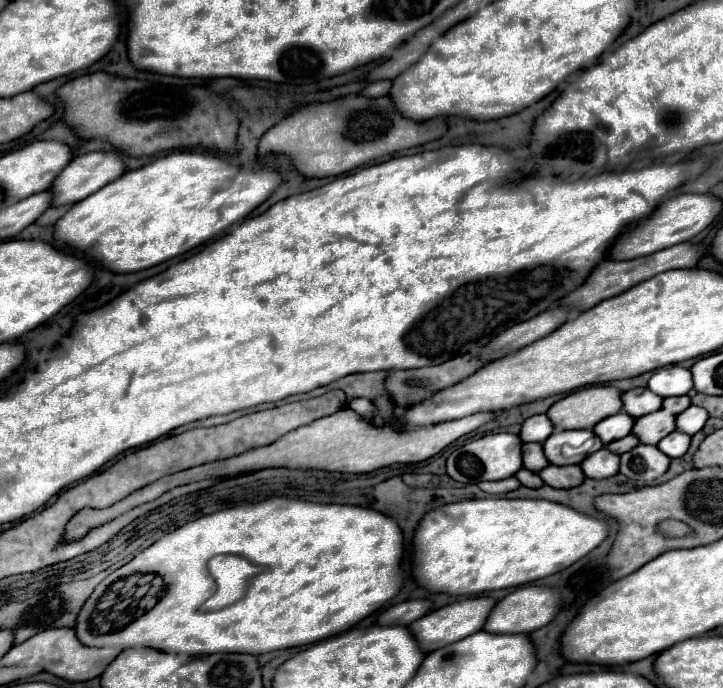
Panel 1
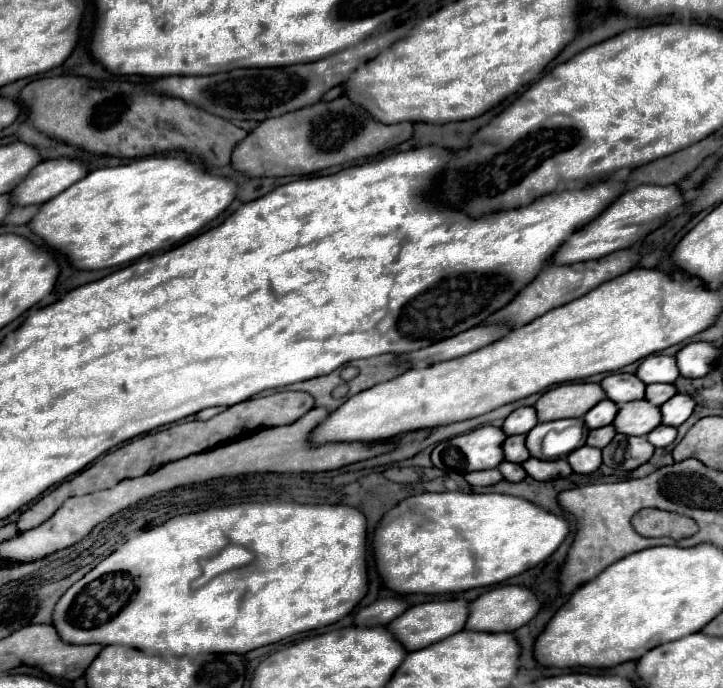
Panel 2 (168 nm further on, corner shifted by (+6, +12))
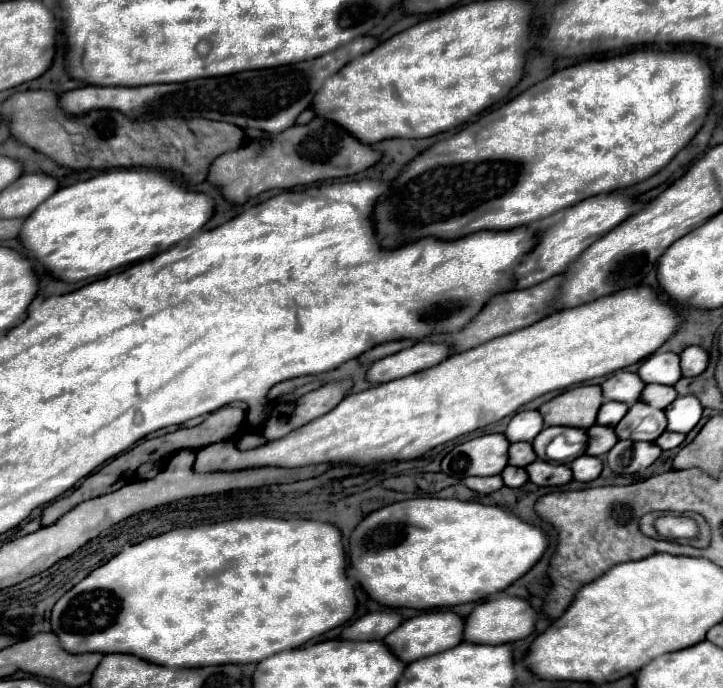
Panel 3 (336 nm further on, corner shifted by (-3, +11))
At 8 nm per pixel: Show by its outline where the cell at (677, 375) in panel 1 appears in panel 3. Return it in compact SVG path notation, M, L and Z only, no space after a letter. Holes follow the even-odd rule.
M654 353L638 369L638 375L646 383L674 385L680 377L680 357L676 353Z

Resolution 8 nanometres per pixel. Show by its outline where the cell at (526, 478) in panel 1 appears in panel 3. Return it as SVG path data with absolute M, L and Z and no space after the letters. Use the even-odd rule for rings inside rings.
M506 467L500 475L506 487L522 487L528 481L528 473L522 467Z

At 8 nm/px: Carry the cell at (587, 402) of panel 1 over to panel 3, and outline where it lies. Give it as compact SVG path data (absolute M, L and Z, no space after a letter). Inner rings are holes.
M582 385L568 389L548 403L544 403L538 411L544 419L544 425L564 425L564 427L578 427L588 429L596 423L596 415L604 397L598 385Z

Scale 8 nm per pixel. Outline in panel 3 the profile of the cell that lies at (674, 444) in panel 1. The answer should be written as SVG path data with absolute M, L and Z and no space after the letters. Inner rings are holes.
M664 431L658 439L656 439L656 445L660 447L660 449L674 449L674 447L678 447L682 441L686 439L686 435L680 435L680 433L672 433L672 431Z

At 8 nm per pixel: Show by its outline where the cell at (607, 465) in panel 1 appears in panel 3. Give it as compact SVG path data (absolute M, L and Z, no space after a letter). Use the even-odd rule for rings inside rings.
M580 455L580 457L576 457L576 459L570 463L570 469L572 469L576 481L588 483L588 481L594 481L594 479L600 475L600 471L602 471L602 461L600 461L600 457Z

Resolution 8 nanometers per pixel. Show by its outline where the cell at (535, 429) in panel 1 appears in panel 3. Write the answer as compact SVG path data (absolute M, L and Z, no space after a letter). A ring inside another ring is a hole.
M520 411L512 417L506 429L506 439L510 443L532 441L544 429L542 415L538 411Z

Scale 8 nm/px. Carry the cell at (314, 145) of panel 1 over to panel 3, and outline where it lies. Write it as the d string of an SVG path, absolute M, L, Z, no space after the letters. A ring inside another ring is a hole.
M318 117L308 125L294 125L272 137L272 143L262 153L256 151L256 145L246 145L234 151L232 165L236 161L238 167L230 167L230 153L224 153L212 161L208 181L216 185L222 197L232 205L242 205L268 189L294 189L316 181L356 175L380 159L378 151L372 151L368 145L352 139L352 135L344 129L338 129L338 125Z

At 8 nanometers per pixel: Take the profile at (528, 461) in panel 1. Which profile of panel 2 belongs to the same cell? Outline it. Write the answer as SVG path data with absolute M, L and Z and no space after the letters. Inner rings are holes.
M509 436L505 442L503 442L503 450L505 450L505 460L511 460L511 462L525 462L531 454L525 446L525 436Z

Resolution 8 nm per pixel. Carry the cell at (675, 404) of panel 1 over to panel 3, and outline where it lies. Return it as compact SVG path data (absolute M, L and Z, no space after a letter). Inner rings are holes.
M646 385L640 393L640 401L648 403L656 409L666 409L676 397L678 397L678 393L670 385Z

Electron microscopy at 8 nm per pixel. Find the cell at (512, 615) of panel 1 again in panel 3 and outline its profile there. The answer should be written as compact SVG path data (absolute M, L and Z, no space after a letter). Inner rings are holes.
M496 597L490 601L484 601L474 607L474 619L472 613L466 617L464 625L464 641L476 643L476 645L502 645L502 643L514 643L518 639L524 639L534 629L534 611L530 605L522 599L514 597Z

